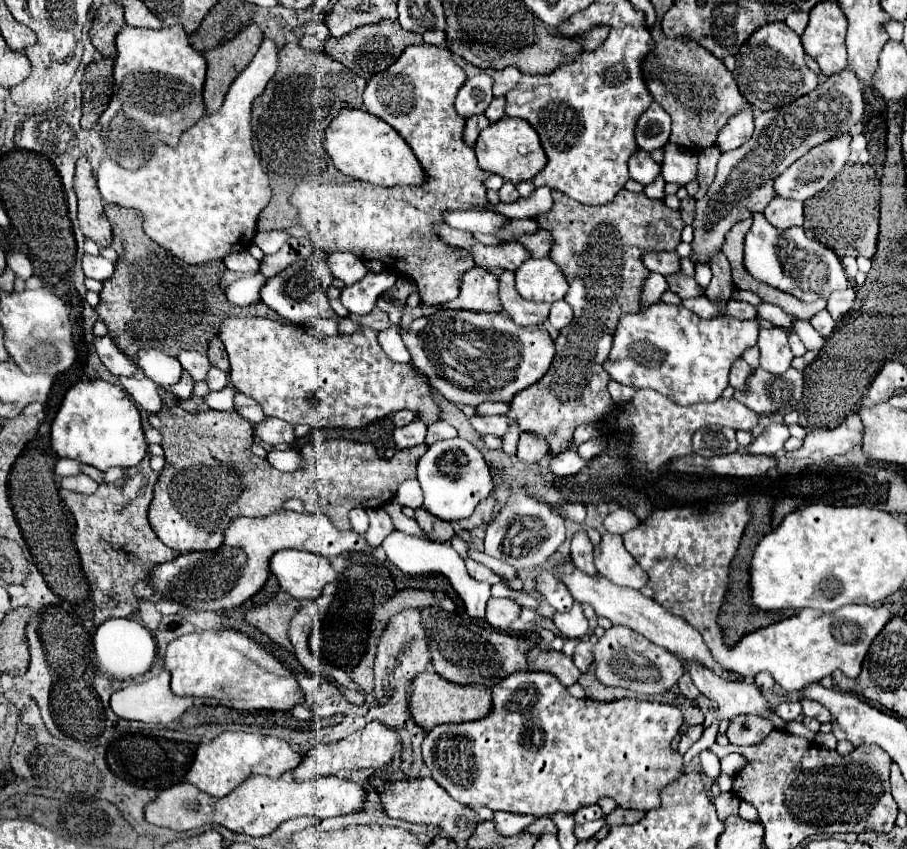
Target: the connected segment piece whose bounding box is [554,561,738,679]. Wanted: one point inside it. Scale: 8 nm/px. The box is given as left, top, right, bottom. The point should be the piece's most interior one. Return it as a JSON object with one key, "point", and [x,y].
{"point":[623,606]}

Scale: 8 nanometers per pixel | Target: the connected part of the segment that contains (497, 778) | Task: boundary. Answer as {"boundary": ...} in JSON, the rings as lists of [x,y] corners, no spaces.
{"boundary":[[[514,671],[514,675],[508,675],[502,679],[498,685],[492,687],[492,709],[486,719],[470,721],[470,723],[448,723],[448,725],[438,725],[430,729],[422,741],[422,757],[426,767],[432,771],[432,779],[438,781],[458,803],[468,805],[468,807],[488,807],[492,811],[512,811],[512,813],[528,813],[528,815],[550,815],[554,811],[566,811],[574,813],[582,805],[592,805],[600,797],[612,797],[620,807],[630,807],[630,809],[640,809],[640,811],[650,811],[660,805],[660,793],[664,787],[670,783],[678,781],[680,775],[684,775],[684,765],[682,765],[682,755],[672,749],[672,739],[678,733],[682,725],[682,713],[674,705],[666,703],[656,703],[656,701],[646,701],[646,699],[616,699],[616,701],[590,701],[584,697],[584,701],[572,697],[554,675],[546,671]]]}

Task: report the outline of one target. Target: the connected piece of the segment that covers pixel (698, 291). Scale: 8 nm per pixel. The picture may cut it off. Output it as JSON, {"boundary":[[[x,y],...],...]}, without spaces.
{"boundary":[[[674,273],[674,275],[666,275],[668,287],[670,291],[674,291],[680,299],[688,299],[688,297],[698,297],[704,293],[702,287],[698,287],[698,283],[694,281],[694,277],[688,277],[684,273]]]}

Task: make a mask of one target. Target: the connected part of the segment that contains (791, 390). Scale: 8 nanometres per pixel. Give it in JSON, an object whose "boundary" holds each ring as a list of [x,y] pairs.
{"boundary":[[[760,367],[750,377],[748,389],[736,393],[736,399],[756,413],[772,413],[784,407],[796,407],[804,395],[804,375],[790,367],[784,375],[772,375]]]}

